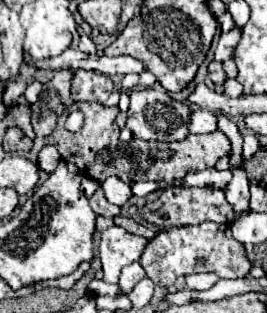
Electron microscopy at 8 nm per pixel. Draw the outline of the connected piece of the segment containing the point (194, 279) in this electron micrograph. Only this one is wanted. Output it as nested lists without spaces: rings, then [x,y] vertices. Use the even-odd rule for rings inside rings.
[[[190,274],[186,276],[186,286],[194,290],[208,290],[212,288],[220,278],[216,274]]]

